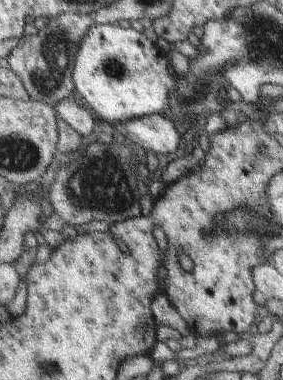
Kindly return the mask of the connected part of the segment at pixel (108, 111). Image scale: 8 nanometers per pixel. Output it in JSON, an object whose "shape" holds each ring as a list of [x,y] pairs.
{"shape":[[[94,24],[80,44],[74,69],[73,80],[79,99],[90,105],[97,118],[112,127],[117,123],[150,114],[164,115],[169,110],[169,99],[175,86],[175,79],[172,79],[168,71],[168,62],[162,57],[160,49],[156,49],[136,29],[120,27],[118,24]]]}

